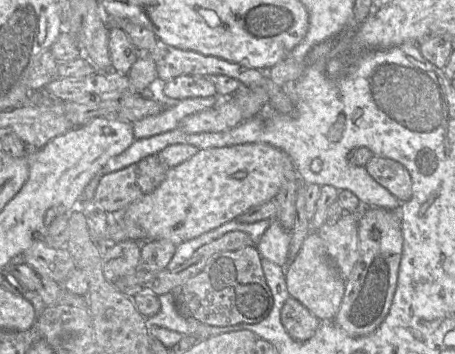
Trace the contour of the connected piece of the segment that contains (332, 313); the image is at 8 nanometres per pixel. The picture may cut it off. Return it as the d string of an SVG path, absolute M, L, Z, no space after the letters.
M311 231L308 234L295 260L285 269L290 296L303 304L321 322L333 322L343 301L345 279L328 255L325 244L317 231Z

